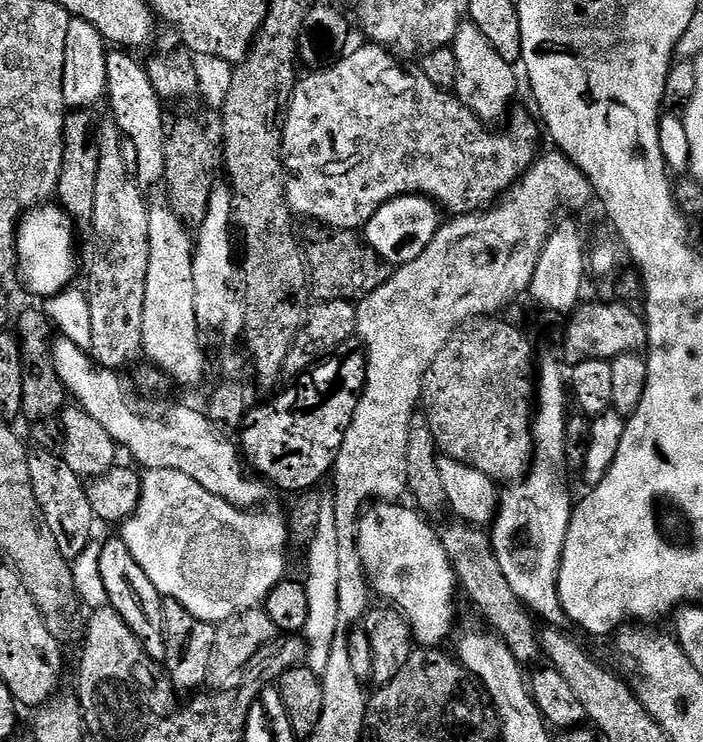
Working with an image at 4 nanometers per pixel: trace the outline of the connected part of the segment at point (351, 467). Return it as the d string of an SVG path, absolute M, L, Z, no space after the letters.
M557 148L546 154L541 153L499 199L500 206L495 205L479 212L459 213L451 217L452 220L443 221L422 254L399 265L388 281L357 303L356 336L364 342L362 351L366 356L365 384L330 473L336 496L340 557L339 629L353 627L357 622L363 621L369 611L372 591L360 558L359 517L369 502L397 503L404 498L403 495L407 495L409 475L406 458L409 434L414 423L412 414L415 404L417 407L423 397L424 377L427 376L429 366L442 351L445 342L462 325L473 319L488 318L501 313L498 311L510 305L520 293L525 293L531 287L538 258L553 230L558 206L567 193L575 194L578 191L577 167L570 168L566 164L569 157L565 155L560 158L560 153L561 150Z

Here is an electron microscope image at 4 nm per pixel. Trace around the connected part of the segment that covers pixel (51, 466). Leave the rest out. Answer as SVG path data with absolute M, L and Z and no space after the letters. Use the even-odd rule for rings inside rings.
M46 452L33 453L28 459L28 465L34 496L43 512L43 517L47 519L47 525L50 526L55 542L58 543L59 553L62 554L64 560L74 562L74 559L85 552L90 542L92 526L96 524L85 487L81 479L71 472L63 459L55 453L54 455Z

